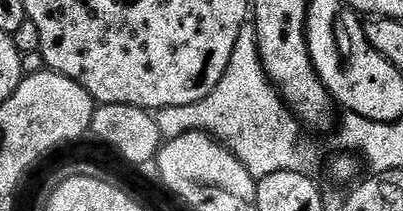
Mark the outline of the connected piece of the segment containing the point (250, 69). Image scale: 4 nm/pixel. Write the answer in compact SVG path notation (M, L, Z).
M246 23L236 38L232 58L228 58L228 70L224 78L216 82L216 90L195 104L168 106L153 113L163 141L180 138L180 134L205 132L225 146L254 176L262 180L268 174L281 172L306 172L314 164L314 148L302 137L304 128L293 112L287 108L278 89L270 83L262 69L258 53L258 39L253 23Z

